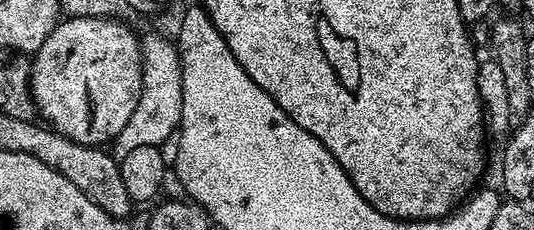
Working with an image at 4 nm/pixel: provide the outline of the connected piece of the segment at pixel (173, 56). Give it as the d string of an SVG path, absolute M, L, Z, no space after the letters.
M151 29L140 39L142 45L142 88L140 101L136 101L136 109L132 109L132 117L128 117L128 125L120 129L120 133L112 141L112 154L121 161L132 149L145 146L163 146L166 138L173 136L182 125L182 106L184 105L184 81L182 80L182 62L177 42L171 36Z

